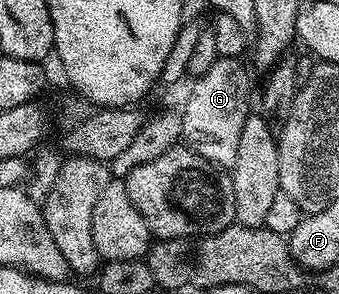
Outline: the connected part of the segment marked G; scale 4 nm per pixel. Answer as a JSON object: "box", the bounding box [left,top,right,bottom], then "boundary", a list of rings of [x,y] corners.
{"box":[181,57,253,169],"boundary":[[[220,57],[209,73],[198,76],[191,87],[191,96],[181,106],[183,139],[186,146],[196,151],[205,161],[220,169],[230,169],[237,161],[237,145],[241,141],[241,128],[253,111],[251,83],[239,59]]]}

